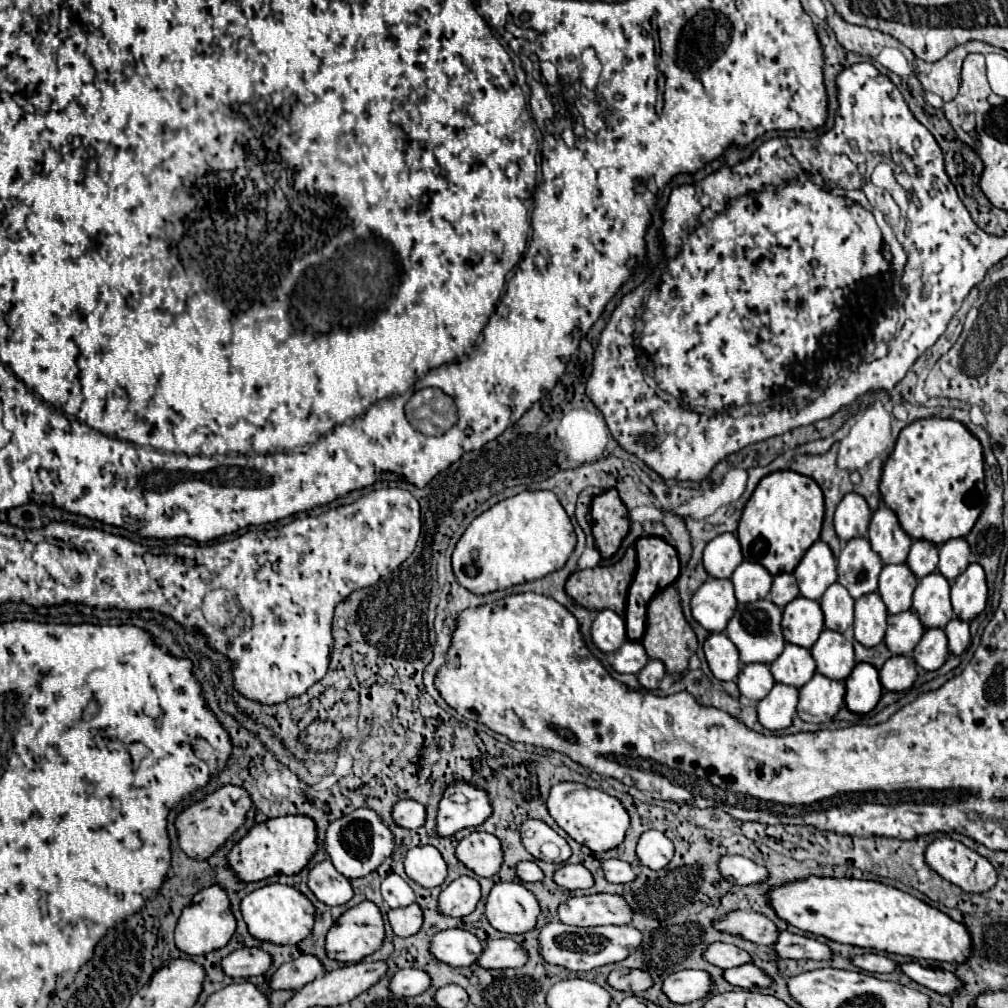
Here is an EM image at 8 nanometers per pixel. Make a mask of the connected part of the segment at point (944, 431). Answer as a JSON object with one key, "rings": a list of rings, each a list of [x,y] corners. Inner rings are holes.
{"rings":[[[926,417],[906,425],[896,441],[890,459],[884,465],[880,483],[884,503],[898,515],[902,529],[914,539],[926,539],[942,545],[948,539],[966,537],[984,509],[984,453],[980,441],[956,419]]]}

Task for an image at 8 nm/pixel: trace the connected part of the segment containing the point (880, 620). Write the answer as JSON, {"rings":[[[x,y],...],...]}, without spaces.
{"rings":[[[868,593],[856,601],[856,619],[854,619],[854,637],[864,647],[876,647],[884,639],[886,631],[886,605],[878,593]]]}

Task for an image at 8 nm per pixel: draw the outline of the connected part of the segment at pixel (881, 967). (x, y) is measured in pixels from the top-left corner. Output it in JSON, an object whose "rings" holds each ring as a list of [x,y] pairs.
{"rings":[[[864,953],[864,955],[858,955],[858,957],[852,957],[854,965],[864,969],[864,971],[870,971],[870,973],[892,973],[898,969],[898,963],[888,959],[886,955],[880,955],[880,953]]]}

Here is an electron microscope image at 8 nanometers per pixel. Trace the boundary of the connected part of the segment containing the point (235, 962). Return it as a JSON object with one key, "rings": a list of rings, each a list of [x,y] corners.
{"rings":[[[242,947],[222,959],[222,969],[230,977],[252,977],[262,975],[272,965],[270,953],[258,947]]]}

